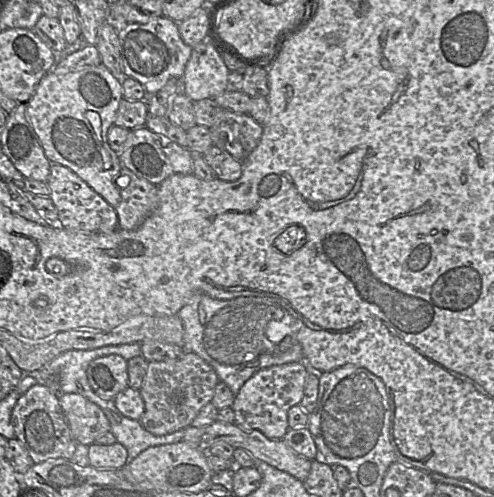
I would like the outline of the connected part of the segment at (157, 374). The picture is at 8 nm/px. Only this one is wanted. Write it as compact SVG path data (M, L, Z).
M185 351L175 360L148 362L144 381L139 389L145 404L140 424L157 436L190 426L199 411L213 399L218 382L219 377L214 369L190 351Z

